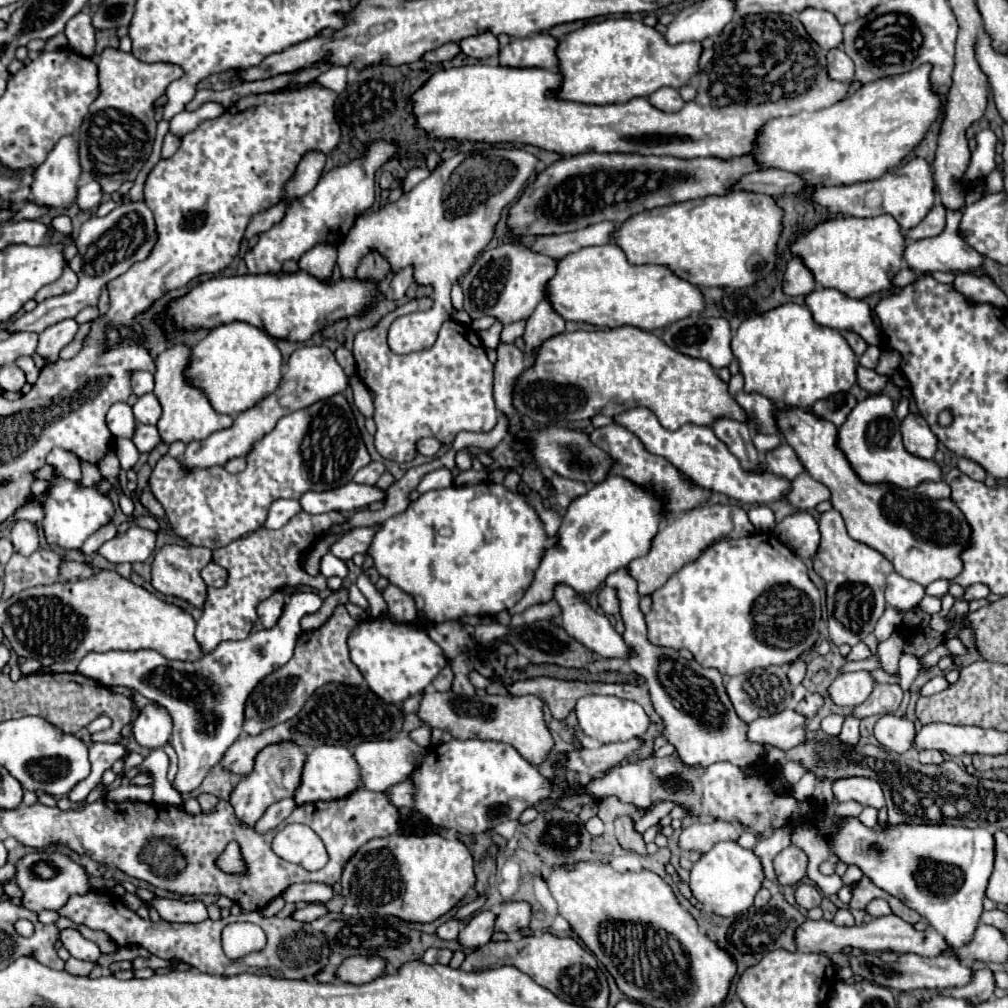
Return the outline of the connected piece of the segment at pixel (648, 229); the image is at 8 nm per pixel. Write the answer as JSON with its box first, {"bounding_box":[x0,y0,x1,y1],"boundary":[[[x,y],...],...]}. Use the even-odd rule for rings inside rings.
{"bounding_box":[611,192,783,288],"boundary":[[[729,192],[725,196],[707,196],[635,214],[611,232],[611,242],[625,252],[629,264],[633,266],[667,266],[675,276],[695,286],[745,288],[765,278],[773,270],[777,238],[781,234],[781,216],[783,210],[767,194]]]}

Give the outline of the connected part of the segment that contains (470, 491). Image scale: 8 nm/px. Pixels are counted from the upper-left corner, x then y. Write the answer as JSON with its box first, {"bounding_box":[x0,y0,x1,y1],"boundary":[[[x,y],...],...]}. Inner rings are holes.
{"bounding_box":[367,482,555,624],"boundary":[[[481,482],[475,486],[449,486],[421,494],[419,500],[411,502],[403,514],[389,518],[381,530],[375,532],[367,552],[373,558],[377,572],[385,576],[389,584],[415,598],[417,612],[425,614],[429,622],[441,624],[463,616],[495,616],[513,608],[533,582],[543,552],[553,544],[555,538],[545,536],[539,516],[521,494],[509,492],[503,484]],[[441,526],[449,526],[453,530],[449,538],[451,544],[441,544],[441,540],[435,540],[439,538],[437,532]]]}

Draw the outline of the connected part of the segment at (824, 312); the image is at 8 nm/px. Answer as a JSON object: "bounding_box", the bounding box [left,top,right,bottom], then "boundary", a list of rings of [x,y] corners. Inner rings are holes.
{"bounding_box":[805,288,879,344],"boundary":[[[817,288],[805,296],[813,320],[835,330],[853,330],[867,344],[879,344],[879,330],[871,318],[871,308],[863,300],[849,298],[835,288]]]}

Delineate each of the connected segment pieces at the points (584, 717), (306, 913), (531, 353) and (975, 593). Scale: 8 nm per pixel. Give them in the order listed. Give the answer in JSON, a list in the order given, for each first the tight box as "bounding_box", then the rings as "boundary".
[{"bounding_box":[575,696,649,744],"boundary":[[[583,696],[577,706],[575,714],[579,720],[579,728],[599,744],[611,744],[611,742],[625,742],[631,738],[639,738],[647,732],[649,728],[649,718],[645,710],[631,700],[623,700],[617,696]]]},{"bounding_box":[291,904,327,922],"boundary":[[[307,904],[303,910],[295,910],[291,914],[291,918],[299,920],[299,922],[311,922],[323,914],[327,914],[327,908],[323,904]]]},{"bounding_box":[523,300,565,366],"boundary":[[[541,300],[537,310],[527,320],[527,326],[523,332],[525,362],[531,366],[535,362],[535,356],[537,356],[541,344],[553,336],[563,334],[563,332],[565,332],[565,320],[553,312],[549,302]]]},{"bounding_box":[963,584,989,600],"boundary":[[[973,584],[973,586],[967,586],[965,592],[963,592],[963,598],[965,600],[981,600],[981,598],[987,598],[989,596],[989,588],[983,586],[983,584]]]}]

